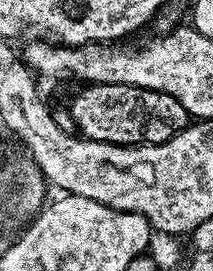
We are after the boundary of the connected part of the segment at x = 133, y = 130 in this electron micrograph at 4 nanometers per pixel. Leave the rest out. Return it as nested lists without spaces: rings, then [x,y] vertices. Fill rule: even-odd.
[[[85,83],[81,88],[84,89],[70,103],[70,111],[77,133],[85,140],[117,144],[122,148],[131,148],[134,144],[161,144],[190,123],[182,102],[170,98],[170,94],[129,84]]]

